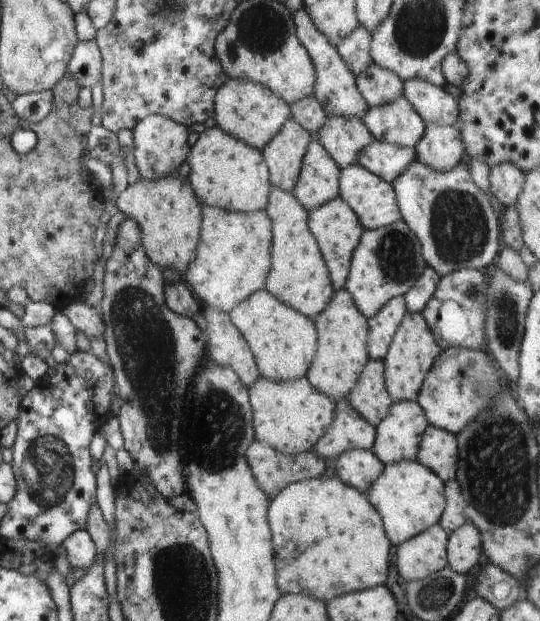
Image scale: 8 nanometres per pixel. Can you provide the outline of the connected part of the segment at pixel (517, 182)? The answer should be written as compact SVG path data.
M501 163L491 167L489 171L491 193L504 208L516 207L524 183L522 171L512 163Z

